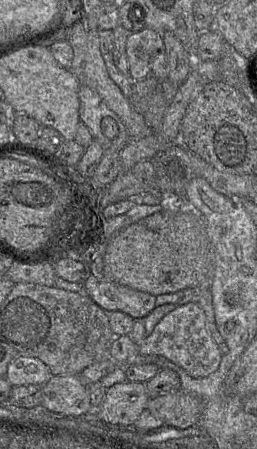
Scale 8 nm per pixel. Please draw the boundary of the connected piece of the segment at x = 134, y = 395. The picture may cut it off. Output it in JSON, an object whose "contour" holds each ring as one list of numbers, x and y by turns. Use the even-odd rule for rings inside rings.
{"contour":[[126,380,107,388,102,403,94,410,107,424,132,426,147,408,149,399,145,383]]}

